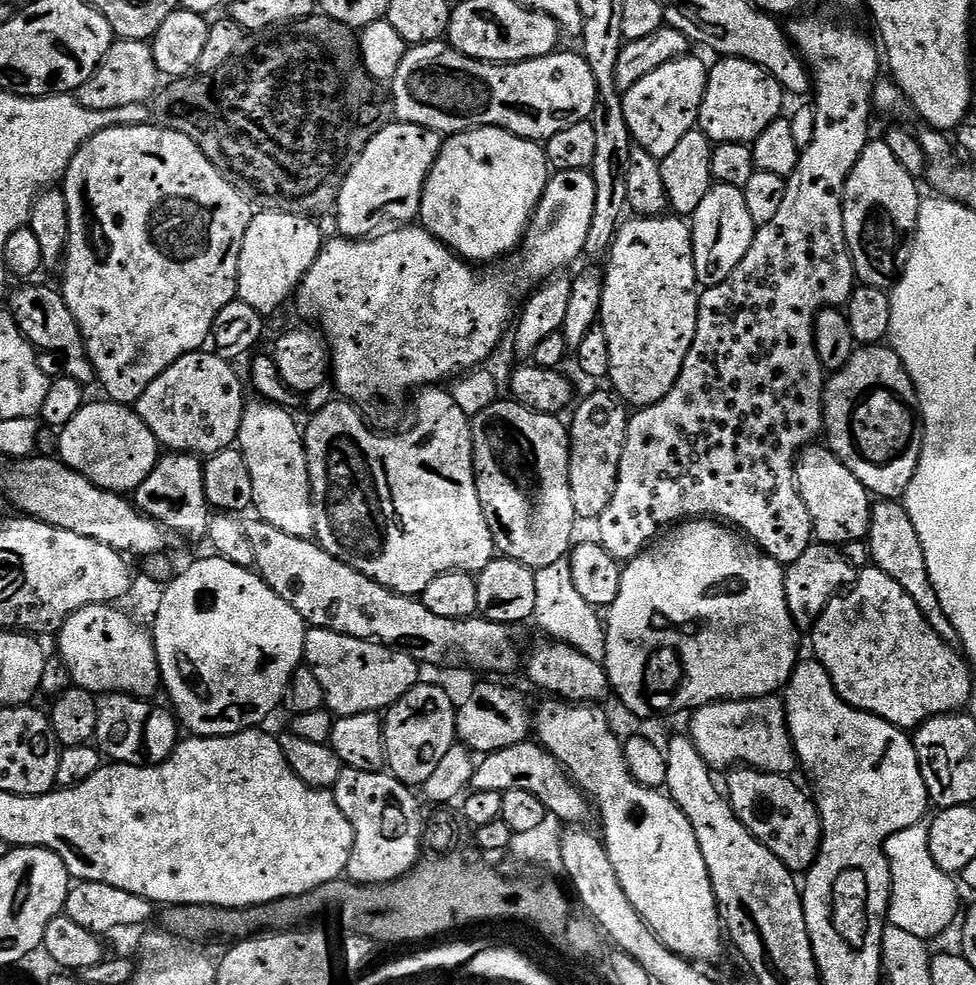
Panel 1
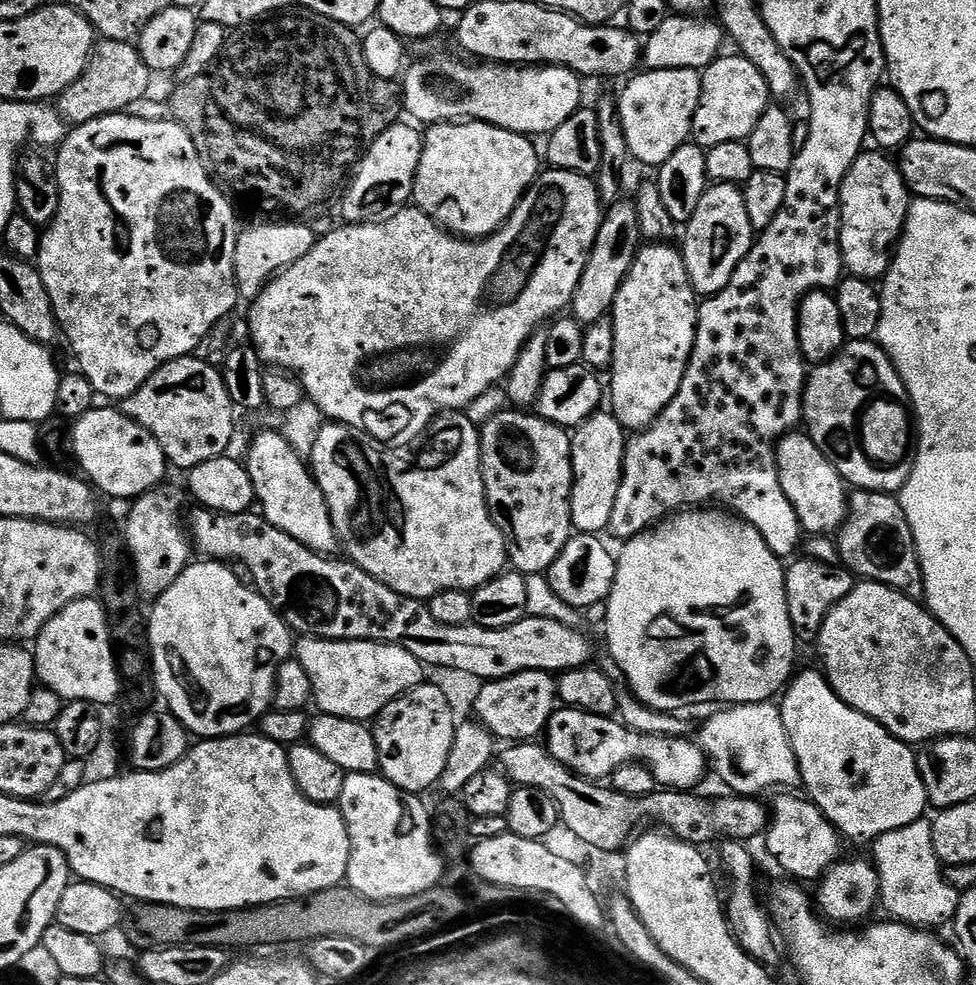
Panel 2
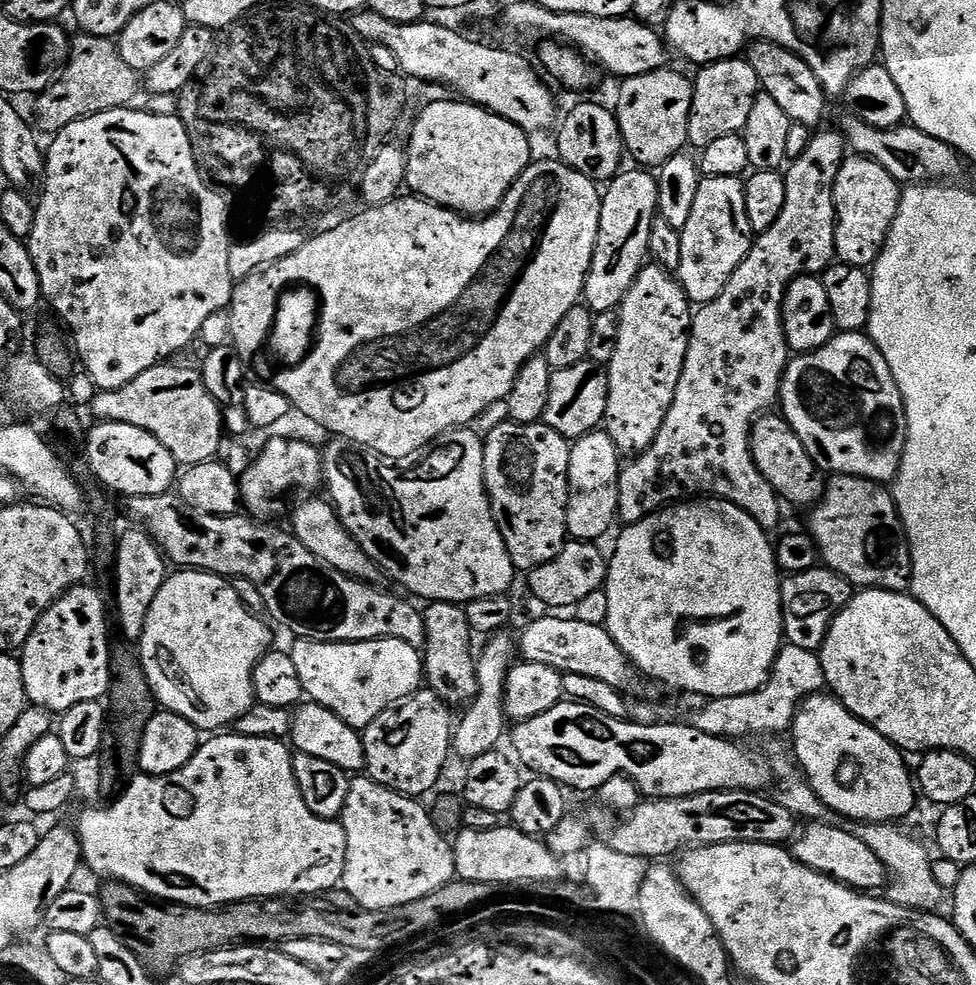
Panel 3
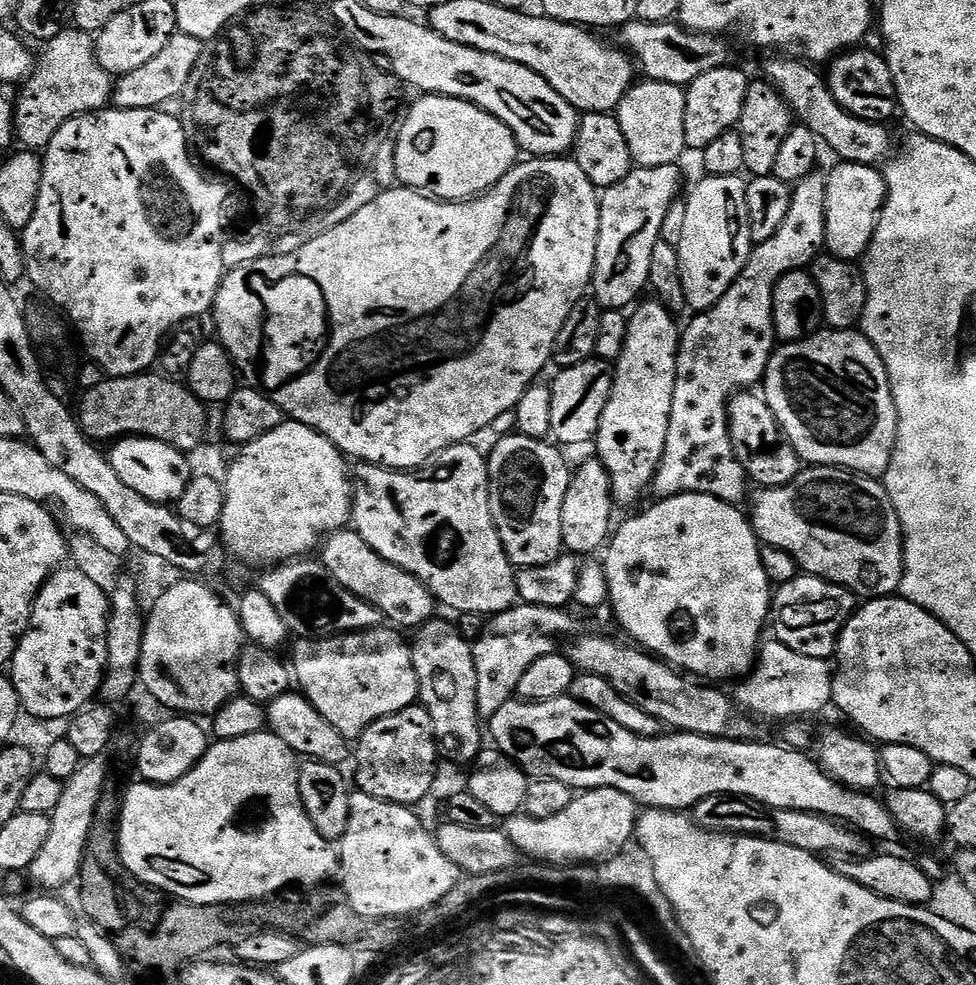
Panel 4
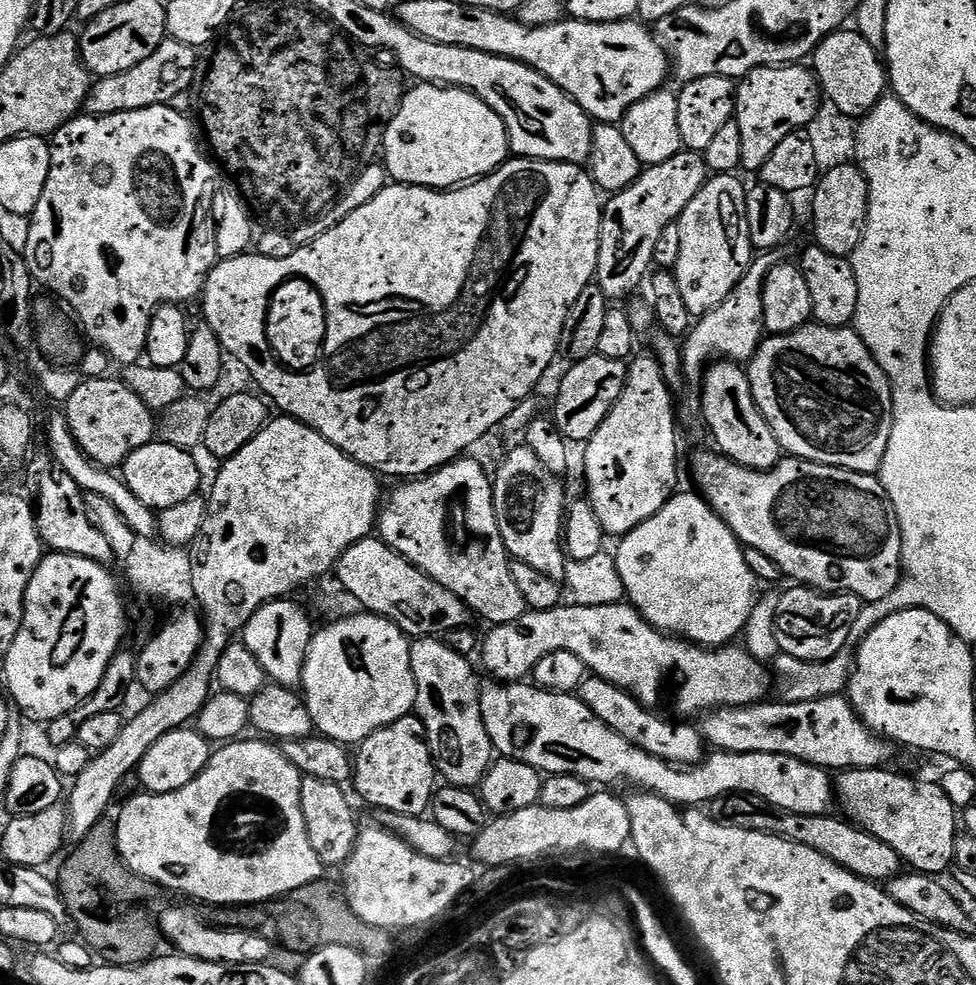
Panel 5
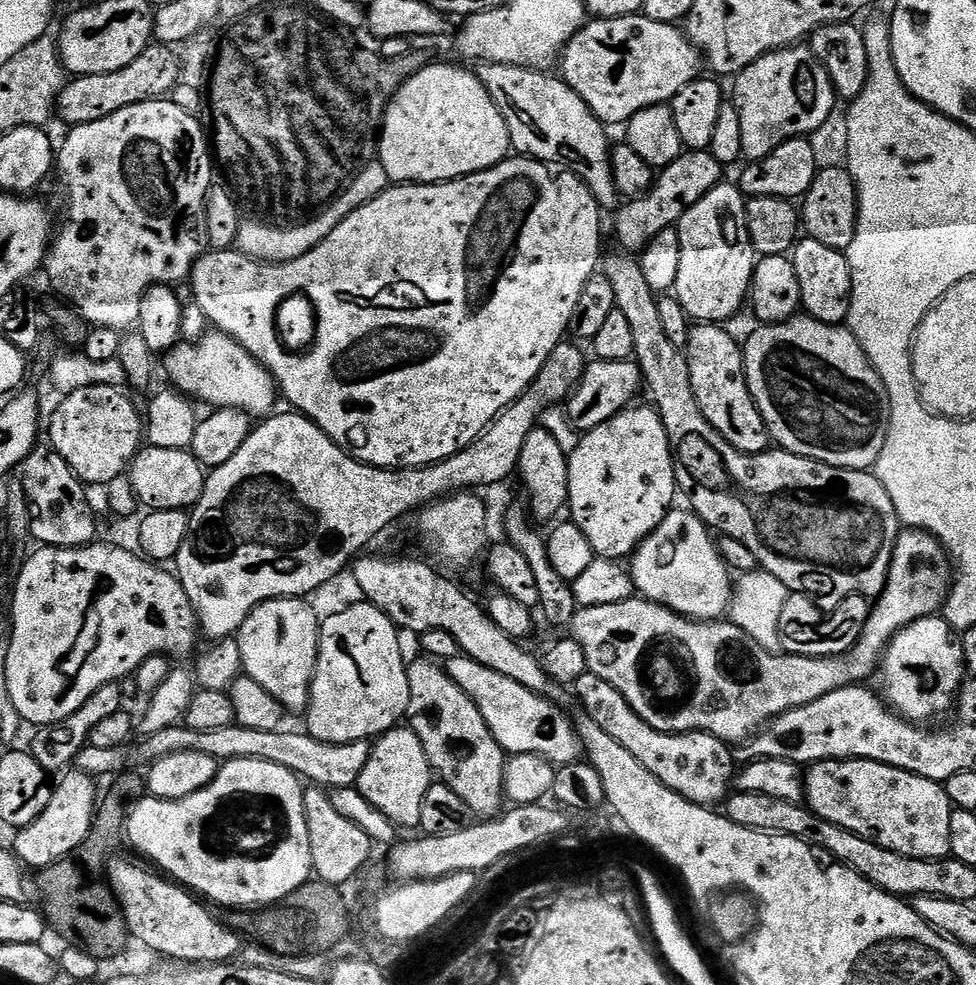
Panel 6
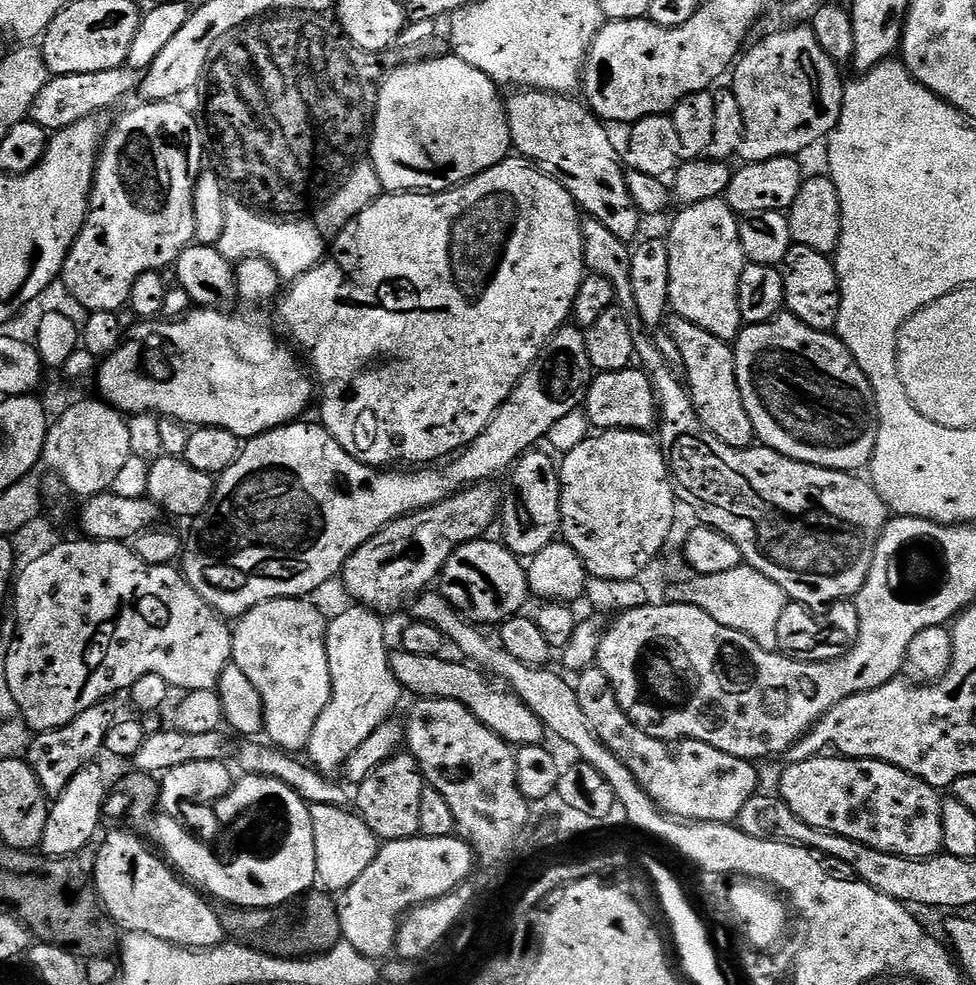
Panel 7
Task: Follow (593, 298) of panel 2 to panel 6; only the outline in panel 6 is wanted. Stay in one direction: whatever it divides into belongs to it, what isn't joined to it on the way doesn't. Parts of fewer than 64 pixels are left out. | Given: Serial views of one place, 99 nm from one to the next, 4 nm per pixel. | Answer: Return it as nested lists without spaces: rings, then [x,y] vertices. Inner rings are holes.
[[[685,150],[670,166],[666,166],[655,177],[654,183],[643,196],[629,199],[624,209],[621,207],[616,216],[616,240],[628,254],[639,253],[662,230],[679,225],[684,211],[694,206],[711,188],[717,188],[725,179],[725,165],[720,164],[711,152]]]

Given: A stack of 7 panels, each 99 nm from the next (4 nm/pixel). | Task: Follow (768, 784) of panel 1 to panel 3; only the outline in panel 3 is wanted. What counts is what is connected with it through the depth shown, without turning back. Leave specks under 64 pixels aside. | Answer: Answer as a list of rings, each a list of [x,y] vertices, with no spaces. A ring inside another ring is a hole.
[[[812,822],[807,827],[805,832],[803,829],[795,837],[790,848],[798,862],[810,866],[810,870],[830,876],[840,884],[847,884],[849,888],[865,894],[879,893],[881,891],[879,888],[883,889],[889,883],[890,877],[886,865],[861,839],[854,838],[853,834],[836,829],[834,826]]]

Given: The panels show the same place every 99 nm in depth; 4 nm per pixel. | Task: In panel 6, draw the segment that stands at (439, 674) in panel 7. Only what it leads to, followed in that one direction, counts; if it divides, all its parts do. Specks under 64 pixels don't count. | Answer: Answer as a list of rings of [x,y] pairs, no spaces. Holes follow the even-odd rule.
[[[463,654],[447,660],[446,667],[450,678],[454,678],[454,682],[466,690],[474,706],[478,706],[486,726],[490,726],[490,734],[494,734],[505,753],[534,754],[546,758],[553,766],[574,764],[581,759],[580,736],[571,715],[567,711],[559,712],[556,709],[559,707],[547,696],[539,696],[514,682],[514,678],[506,678],[506,674],[498,674],[498,670],[490,670],[490,666],[482,666],[482,662]]]

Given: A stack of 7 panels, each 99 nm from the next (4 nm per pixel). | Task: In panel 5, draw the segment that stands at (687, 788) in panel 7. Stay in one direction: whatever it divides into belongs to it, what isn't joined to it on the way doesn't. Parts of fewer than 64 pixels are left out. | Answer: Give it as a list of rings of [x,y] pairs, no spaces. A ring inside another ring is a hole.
[[[589,675],[580,684],[578,695],[590,710],[594,710],[594,714],[598,714],[598,718],[602,718],[602,722],[606,722],[606,726],[610,726],[610,730],[622,734],[622,738],[654,758],[677,766],[695,766],[706,755],[706,741],[695,723],[677,722],[667,715],[653,712],[651,708],[643,708],[631,692],[623,692],[601,676]]]

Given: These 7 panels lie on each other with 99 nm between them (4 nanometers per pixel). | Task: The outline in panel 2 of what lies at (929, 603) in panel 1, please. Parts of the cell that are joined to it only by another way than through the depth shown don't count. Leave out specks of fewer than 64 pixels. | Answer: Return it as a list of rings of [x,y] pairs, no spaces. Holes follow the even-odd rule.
[[[853,491],[848,502],[848,518],[838,529],[838,547],[843,567],[851,570],[857,577],[874,584],[885,584],[887,588],[895,588],[911,600],[919,601],[923,597],[924,579],[916,557],[914,538],[895,495],[887,492]]]

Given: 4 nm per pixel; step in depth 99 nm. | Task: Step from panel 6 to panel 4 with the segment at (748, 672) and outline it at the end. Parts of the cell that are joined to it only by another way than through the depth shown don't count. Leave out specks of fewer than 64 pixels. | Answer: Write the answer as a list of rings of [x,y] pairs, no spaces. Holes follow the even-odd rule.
[[[517,603],[516,607],[500,612],[485,623],[482,634],[472,644],[474,670],[478,674],[478,710],[481,717],[491,718],[502,710],[507,700],[516,696],[522,674],[538,662],[538,658],[557,651],[556,639],[567,637],[572,628],[569,613],[563,608],[547,608],[533,604]]]

